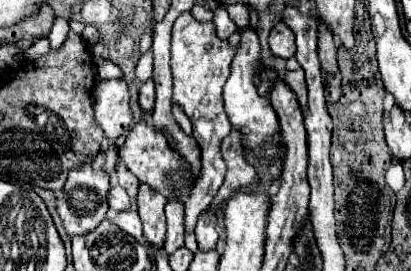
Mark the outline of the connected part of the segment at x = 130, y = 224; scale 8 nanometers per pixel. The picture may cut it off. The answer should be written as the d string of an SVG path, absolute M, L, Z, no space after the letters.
M133 205L129 211L123 211L119 215L113 217L113 223L123 229L125 233L129 233L131 237L135 237L137 241L143 241L143 231L141 231L141 219L137 213L137 207Z

